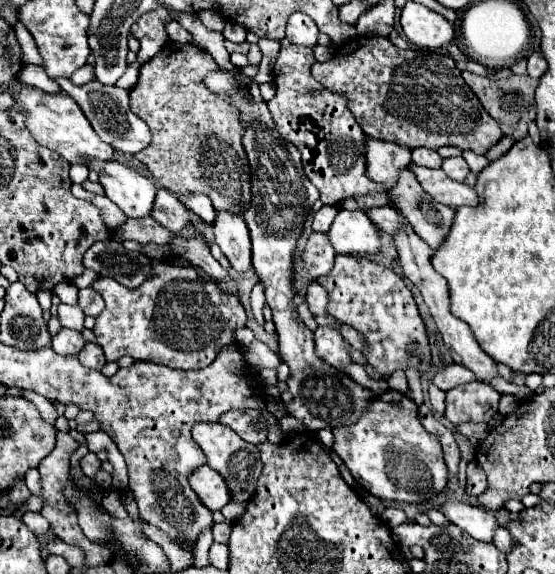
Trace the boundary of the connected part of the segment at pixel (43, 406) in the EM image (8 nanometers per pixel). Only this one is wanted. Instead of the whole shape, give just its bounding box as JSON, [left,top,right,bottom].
[22,390,58,425]

